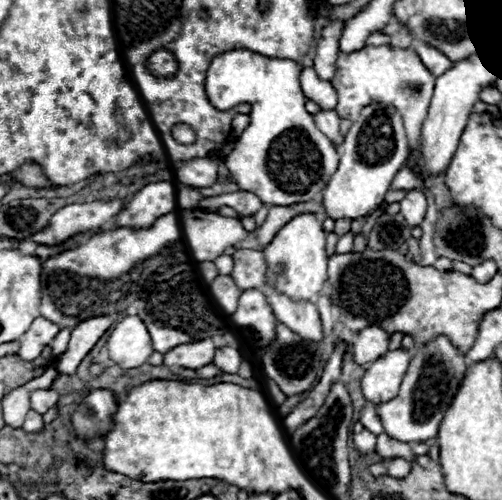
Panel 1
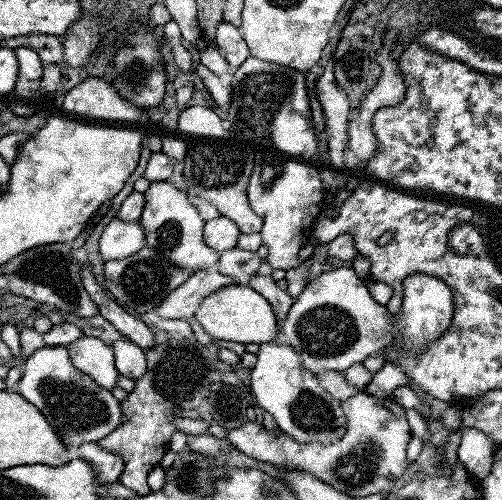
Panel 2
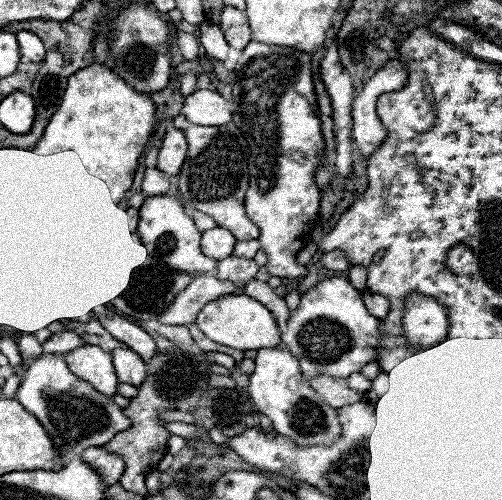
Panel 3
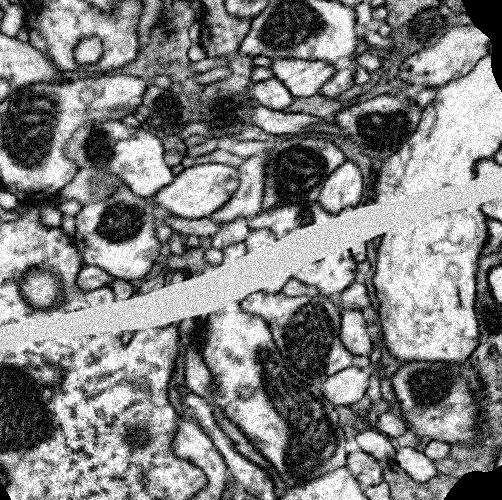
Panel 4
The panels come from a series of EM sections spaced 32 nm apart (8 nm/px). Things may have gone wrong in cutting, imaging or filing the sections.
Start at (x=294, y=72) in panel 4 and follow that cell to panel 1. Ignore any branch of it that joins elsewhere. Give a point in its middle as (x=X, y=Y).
(x=381, y=381)

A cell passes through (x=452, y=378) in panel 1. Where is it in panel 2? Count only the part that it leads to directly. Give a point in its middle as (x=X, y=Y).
(x=82, y=412)

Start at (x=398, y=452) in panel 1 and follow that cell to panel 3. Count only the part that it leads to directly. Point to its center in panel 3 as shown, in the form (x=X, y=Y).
(x=30, y=349)

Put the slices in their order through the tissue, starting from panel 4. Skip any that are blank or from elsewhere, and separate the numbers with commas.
4, 3, 2, 1

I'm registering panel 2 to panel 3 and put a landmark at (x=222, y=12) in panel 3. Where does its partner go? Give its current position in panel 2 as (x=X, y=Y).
(x=218, y=27)

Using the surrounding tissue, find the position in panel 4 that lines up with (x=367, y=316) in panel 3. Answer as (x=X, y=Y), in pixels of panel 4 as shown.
(x=95, y=262)

